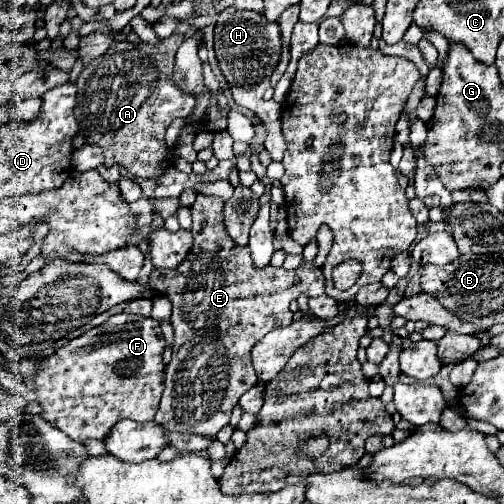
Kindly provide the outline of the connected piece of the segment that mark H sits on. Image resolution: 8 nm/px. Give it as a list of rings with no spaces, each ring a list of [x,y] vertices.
[[[230,6],[218,14],[218,22],[214,30],[214,50],[220,70],[226,76],[226,82],[232,90],[236,104],[250,108],[260,118],[260,122],[266,128],[264,146],[272,156],[272,160],[280,162],[286,152],[282,124],[280,124],[282,106],[274,100],[262,102],[262,94],[270,88],[270,76],[276,70],[282,54],[282,34],[278,22],[270,22],[264,14],[256,14],[252,10],[238,10]]]

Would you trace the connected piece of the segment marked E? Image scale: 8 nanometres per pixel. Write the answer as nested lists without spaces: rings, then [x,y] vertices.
[[[196,196],[196,202],[190,206],[192,214],[192,236],[194,246],[188,252],[186,260],[174,270],[154,270],[150,274],[150,288],[164,294],[172,302],[170,322],[174,326],[174,348],[172,360],[164,370],[164,394],[160,408],[154,416],[166,430],[176,430],[182,434],[200,434],[216,436],[232,416],[232,408],[244,390],[252,388],[258,380],[252,362],[252,346],[276,326],[288,326],[292,322],[290,302],[300,294],[318,296],[324,292],[324,274],[314,262],[304,262],[296,270],[284,270],[274,266],[256,268],[248,246],[238,246],[226,232],[222,220],[224,202],[216,196]]]

